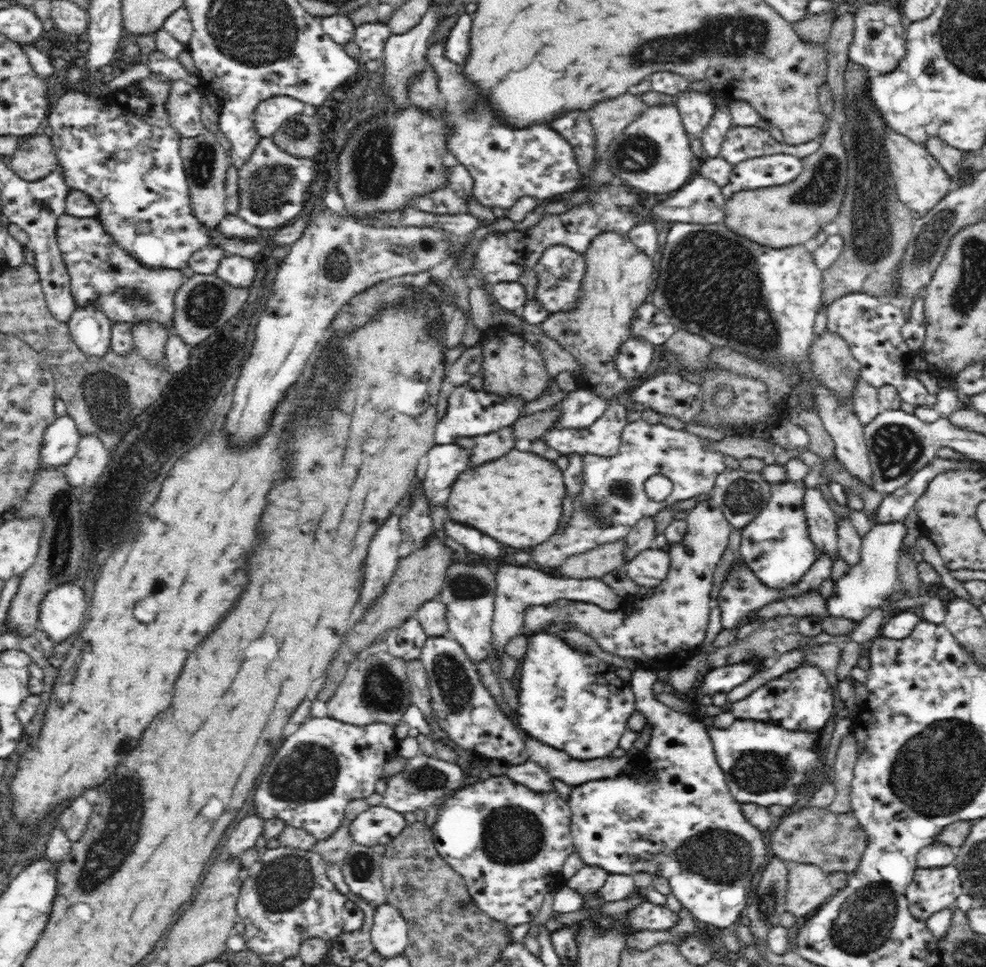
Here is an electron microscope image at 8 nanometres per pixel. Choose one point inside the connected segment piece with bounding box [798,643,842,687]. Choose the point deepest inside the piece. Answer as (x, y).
(826, 657)

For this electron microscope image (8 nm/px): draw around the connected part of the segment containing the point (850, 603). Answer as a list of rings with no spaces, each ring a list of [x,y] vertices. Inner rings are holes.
[[[903,521],[873,524],[866,536],[862,536],[862,558],[858,564],[849,567],[845,575],[834,582],[833,592],[826,599],[822,612],[836,618],[849,618],[856,624],[866,618],[875,608],[880,607],[886,598],[898,590],[897,564],[902,540],[906,538],[908,527]]]

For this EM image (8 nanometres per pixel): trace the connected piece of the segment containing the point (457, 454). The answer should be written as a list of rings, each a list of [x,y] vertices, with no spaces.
[[[450,443],[435,444],[433,448],[430,448],[427,456],[428,470],[420,483],[423,484],[421,487],[425,498],[432,500],[435,494],[452,486],[461,472],[470,467],[469,457],[472,453],[468,454],[461,445]]]

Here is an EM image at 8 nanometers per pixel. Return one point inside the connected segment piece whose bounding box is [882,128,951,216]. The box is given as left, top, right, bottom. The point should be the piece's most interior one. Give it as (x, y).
(920, 181)

